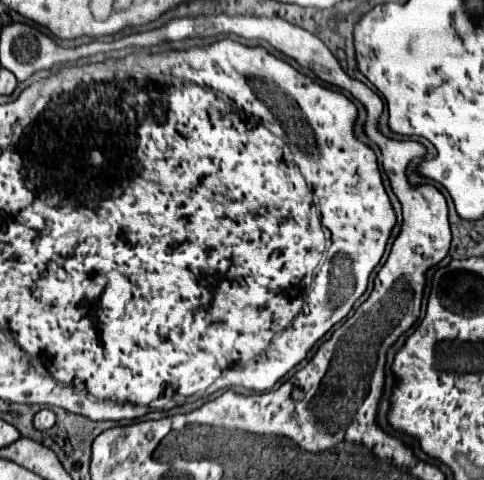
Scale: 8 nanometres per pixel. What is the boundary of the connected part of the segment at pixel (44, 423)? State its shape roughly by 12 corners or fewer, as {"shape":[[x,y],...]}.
{"shape":[[40,410],[34,416],[36,430],[48,430],[56,424],[52,410]]}

